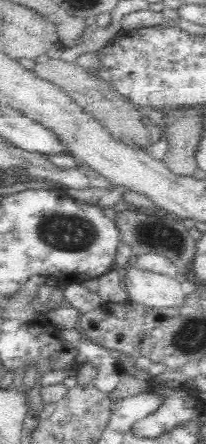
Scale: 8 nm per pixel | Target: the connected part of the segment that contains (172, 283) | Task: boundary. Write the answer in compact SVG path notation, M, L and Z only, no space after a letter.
M132 267L123 281L130 300L136 303L180 310L189 301L188 291L176 277Z

